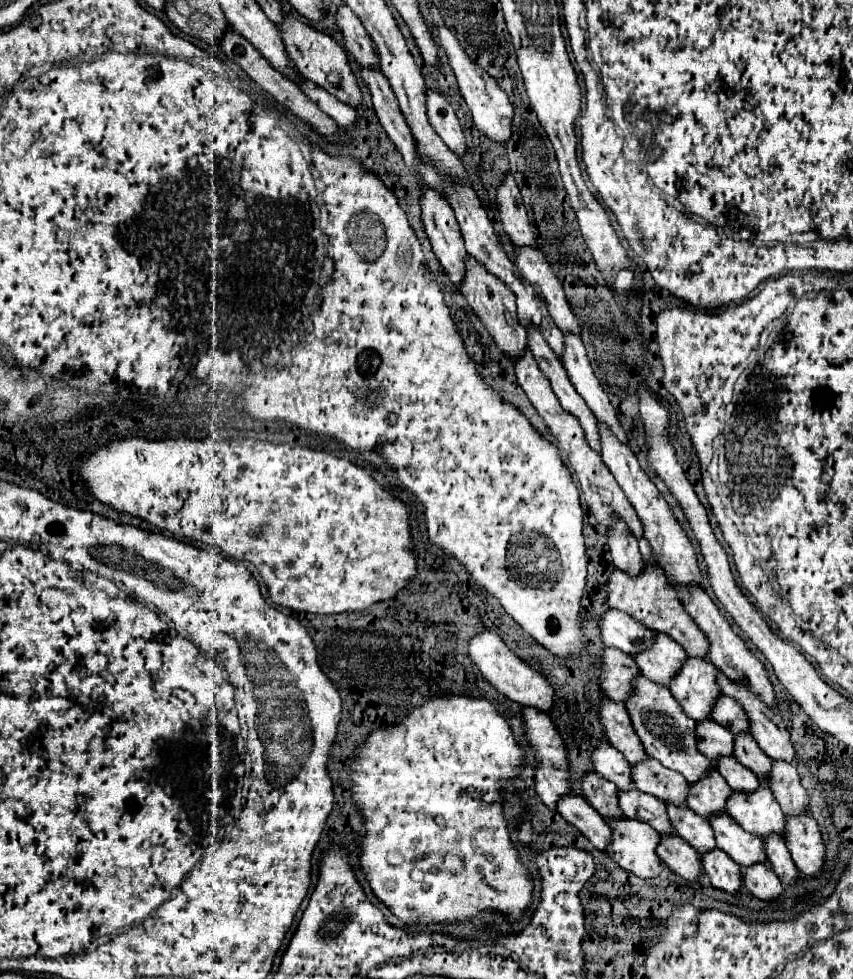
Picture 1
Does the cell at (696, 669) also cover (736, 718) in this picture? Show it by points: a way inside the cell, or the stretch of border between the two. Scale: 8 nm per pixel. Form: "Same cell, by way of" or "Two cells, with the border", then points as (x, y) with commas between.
Two cells, with the border (712, 719), (711, 714), (713, 708), (715, 707), (715, 704), (717, 704), (717, 702), (719, 701), (719, 698), (721, 698), (721, 696), (723, 695)

